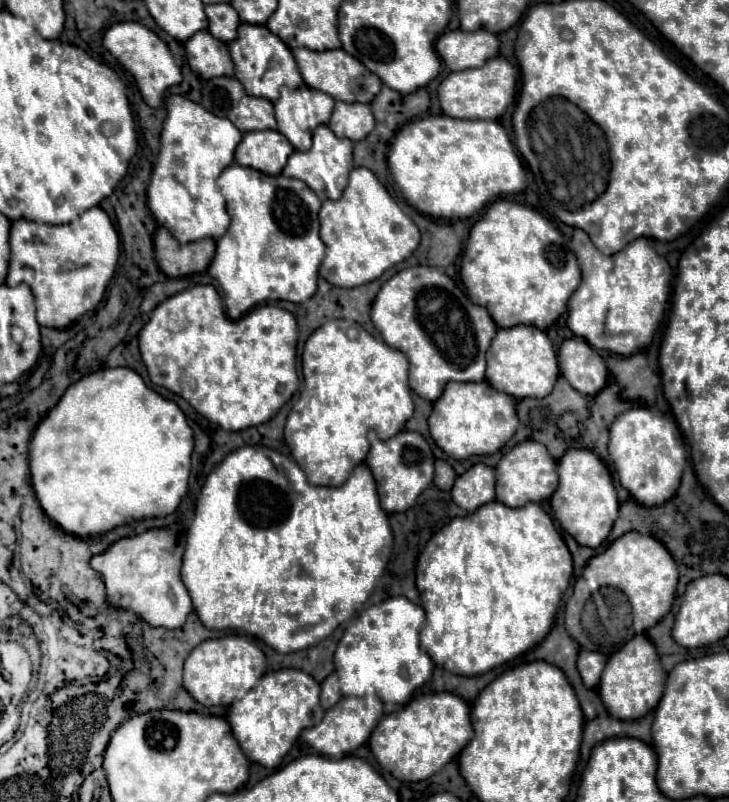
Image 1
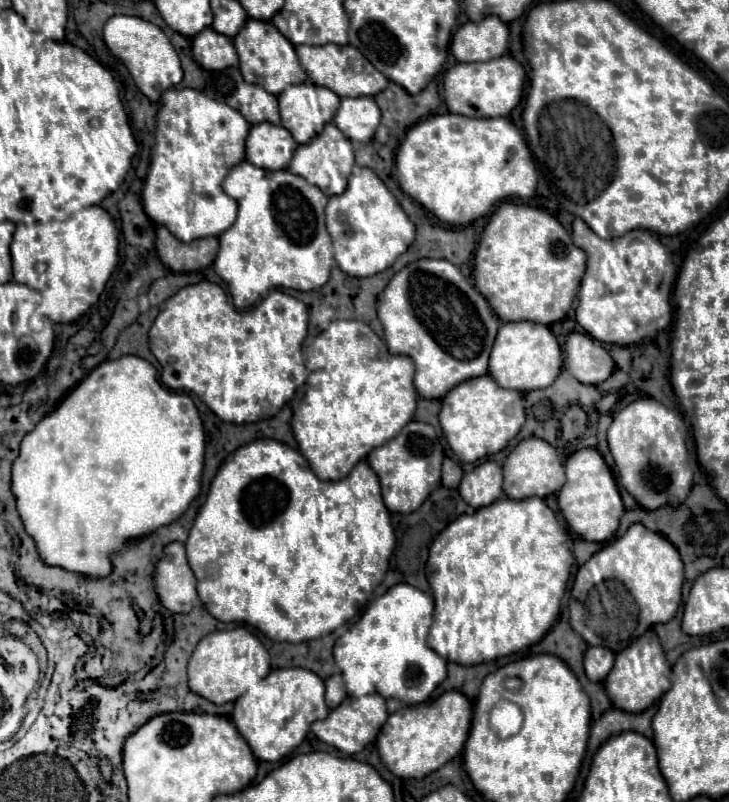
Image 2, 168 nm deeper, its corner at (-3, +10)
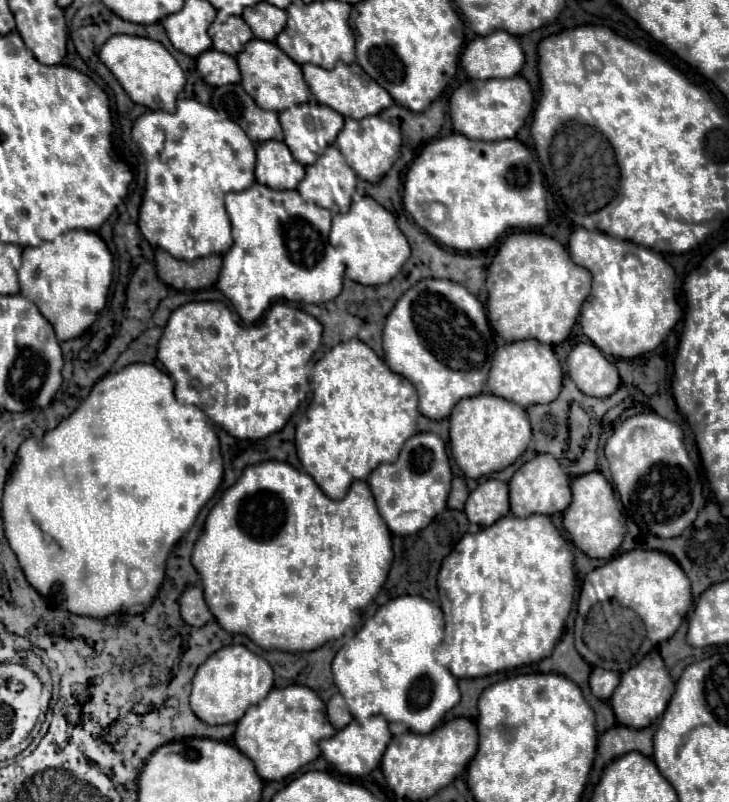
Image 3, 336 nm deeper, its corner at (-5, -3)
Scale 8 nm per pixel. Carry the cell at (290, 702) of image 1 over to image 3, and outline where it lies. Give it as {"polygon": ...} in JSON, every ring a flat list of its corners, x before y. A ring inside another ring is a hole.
{"polygon":[[294,684,286,688,272,688,266,698,250,706,242,720,238,720,234,744,240,752,250,756,262,780,278,782,312,762,320,754,320,740,334,734,336,730,326,716,326,704,322,698,312,688]]}

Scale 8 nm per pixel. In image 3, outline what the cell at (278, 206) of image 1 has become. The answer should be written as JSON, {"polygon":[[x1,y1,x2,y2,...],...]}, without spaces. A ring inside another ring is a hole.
{"polygon":[[254,182,242,192,226,194,226,210,232,220,234,244,224,254,224,264,216,286,225,296,228,307,242,318,244,324,256,322,266,308,278,300,318,304,340,294,344,264,334,258,334,248,328,242,332,214,326,208,302,200,296,190,274,190]]}

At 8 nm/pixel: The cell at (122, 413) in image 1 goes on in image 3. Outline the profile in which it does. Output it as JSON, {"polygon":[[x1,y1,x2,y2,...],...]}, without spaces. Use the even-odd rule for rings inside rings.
{"polygon":[[130,364,122,368,120,372,106,374,106,378,98,380,94,388,90,390,88,398,66,420,62,420,54,430,46,432,40,440,38,438,24,440,18,450,18,462,14,464,10,472,10,478,4,486,4,498,2,498,6,538,18,556,18,562,26,574,26,580,40,594,60,602,68,612,94,616,94,618,106,618,120,610,124,614,136,614,136,612,146,610,156,598,158,586,164,578,164,564,166,564,168,554,174,550,176,542,188,532,188,528,194,524,202,506,212,498,218,484,222,482,222,454,220,454,218,436,214,434,212,426,208,424,200,408,176,402,172,388,174,384,168,378,168,374,160,372,156,366]]}

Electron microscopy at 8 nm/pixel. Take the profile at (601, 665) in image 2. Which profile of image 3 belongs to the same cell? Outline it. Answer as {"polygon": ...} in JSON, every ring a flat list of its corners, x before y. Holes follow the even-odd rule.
{"polygon":[[594,668,590,674,592,694,596,694,596,698,600,700,608,700,614,688,618,686,618,680,620,680,620,674,612,670,604,670,604,668]]}

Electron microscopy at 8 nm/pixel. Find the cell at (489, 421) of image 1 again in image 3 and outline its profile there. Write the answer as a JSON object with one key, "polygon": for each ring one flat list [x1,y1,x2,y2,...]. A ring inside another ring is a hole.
{"polygon":[[478,394,460,400,450,414,450,448,466,478,482,478,514,464,532,438,530,420,522,406,494,394]]}

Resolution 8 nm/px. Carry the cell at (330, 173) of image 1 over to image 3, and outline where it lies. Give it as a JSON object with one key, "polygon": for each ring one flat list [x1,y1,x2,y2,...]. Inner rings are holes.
{"polygon":[[332,144,312,166,306,166,306,176,296,190,302,198,332,214,344,214,350,210,356,182,358,178,354,176,354,170]]}

